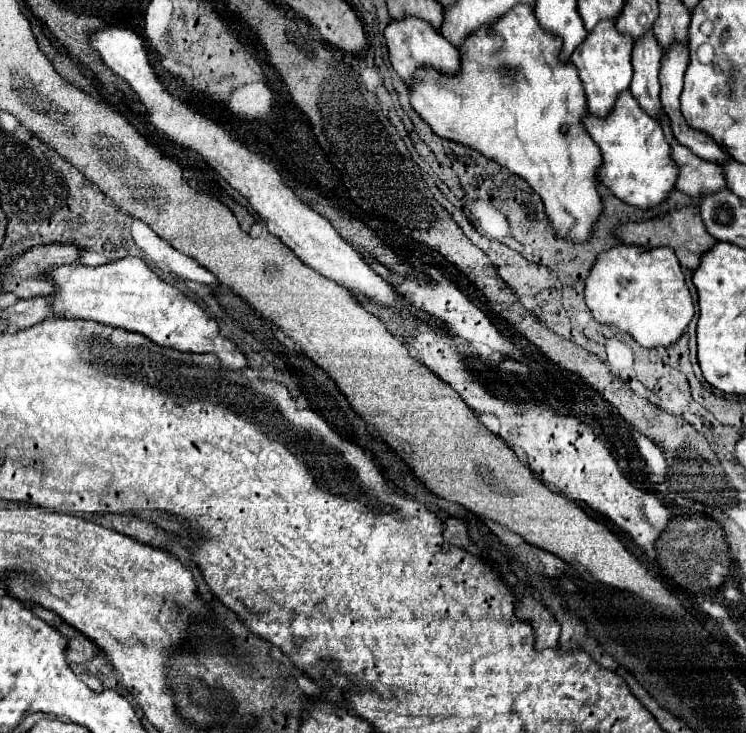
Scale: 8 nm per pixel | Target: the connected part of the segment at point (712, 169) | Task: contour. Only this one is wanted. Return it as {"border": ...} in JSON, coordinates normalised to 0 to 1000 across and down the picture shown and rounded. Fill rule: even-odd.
{"border":[[[891,160],[889,168],[889,181],[894,195],[902,203],[902,217],[910,225],[913,236],[908,244],[908,258],[926,266],[926,269],[942,269],[953,263],[964,263],[966,258],[975,258],[972,250],[972,236],[961,222],[950,222],[934,211],[929,211],[918,198],[910,198],[902,190],[902,179],[897,173],[897,162]]]}

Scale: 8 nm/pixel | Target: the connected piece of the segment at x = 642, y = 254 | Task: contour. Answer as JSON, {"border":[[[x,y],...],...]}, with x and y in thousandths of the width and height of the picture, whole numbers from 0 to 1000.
{"border":[[[830,334],[808,342],[784,383],[784,411],[806,443],[846,457],[865,476],[902,471],[932,427],[916,367],[897,337],[862,342],[854,334]]]}

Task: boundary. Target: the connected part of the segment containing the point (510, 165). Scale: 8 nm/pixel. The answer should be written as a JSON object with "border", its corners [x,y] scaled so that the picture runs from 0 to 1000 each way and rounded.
{"border":[[[693,7],[688,10],[688,15],[682,15],[682,20],[677,20],[677,26],[672,23],[664,37],[655,37],[655,40],[645,40],[639,42],[639,48],[634,48],[631,53],[626,53],[618,64],[618,100],[613,105],[599,105],[599,102],[588,102],[583,100],[580,94],[564,94],[559,97],[559,113],[551,119],[551,143],[554,149],[578,171],[578,176],[594,187],[594,190],[605,190],[605,192],[613,192],[613,195],[621,195],[621,198],[629,198],[634,203],[639,203],[642,209],[647,209],[650,214],[666,220],[669,225],[680,228],[685,236],[696,239],[698,244],[704,244],[709,250],[709,255],[723,263],[728,280],[731,280],[731,291],[736,296],[736,304],[741,307],[744,312],[744,323],[747,326],[755,326],[755,329],[763,329],[768,334],[782,334],[782,332],[790,332],[795,318],[798,318],[798,310],[806,299],[806,291],[808,291],[808,274],[806,274],[806,266],[800,261],[800,239],[808,228],[808,214],[806,214],[806,206],[800,201],[800,195],[795,190],[790,190],[790,181],[784,179],[784,157],[787,157],[787,146],[784,146],[784,124],[779,119],[779,108],[773,102],[773,94],[765,89],[765,86],[752,86],[749,83],[749,72],[752,70],[752,53],[747,53],[741,45],[731,45],[717,20],[714,20],[714,12],[712,10],[704,10],[704,7]]]}

